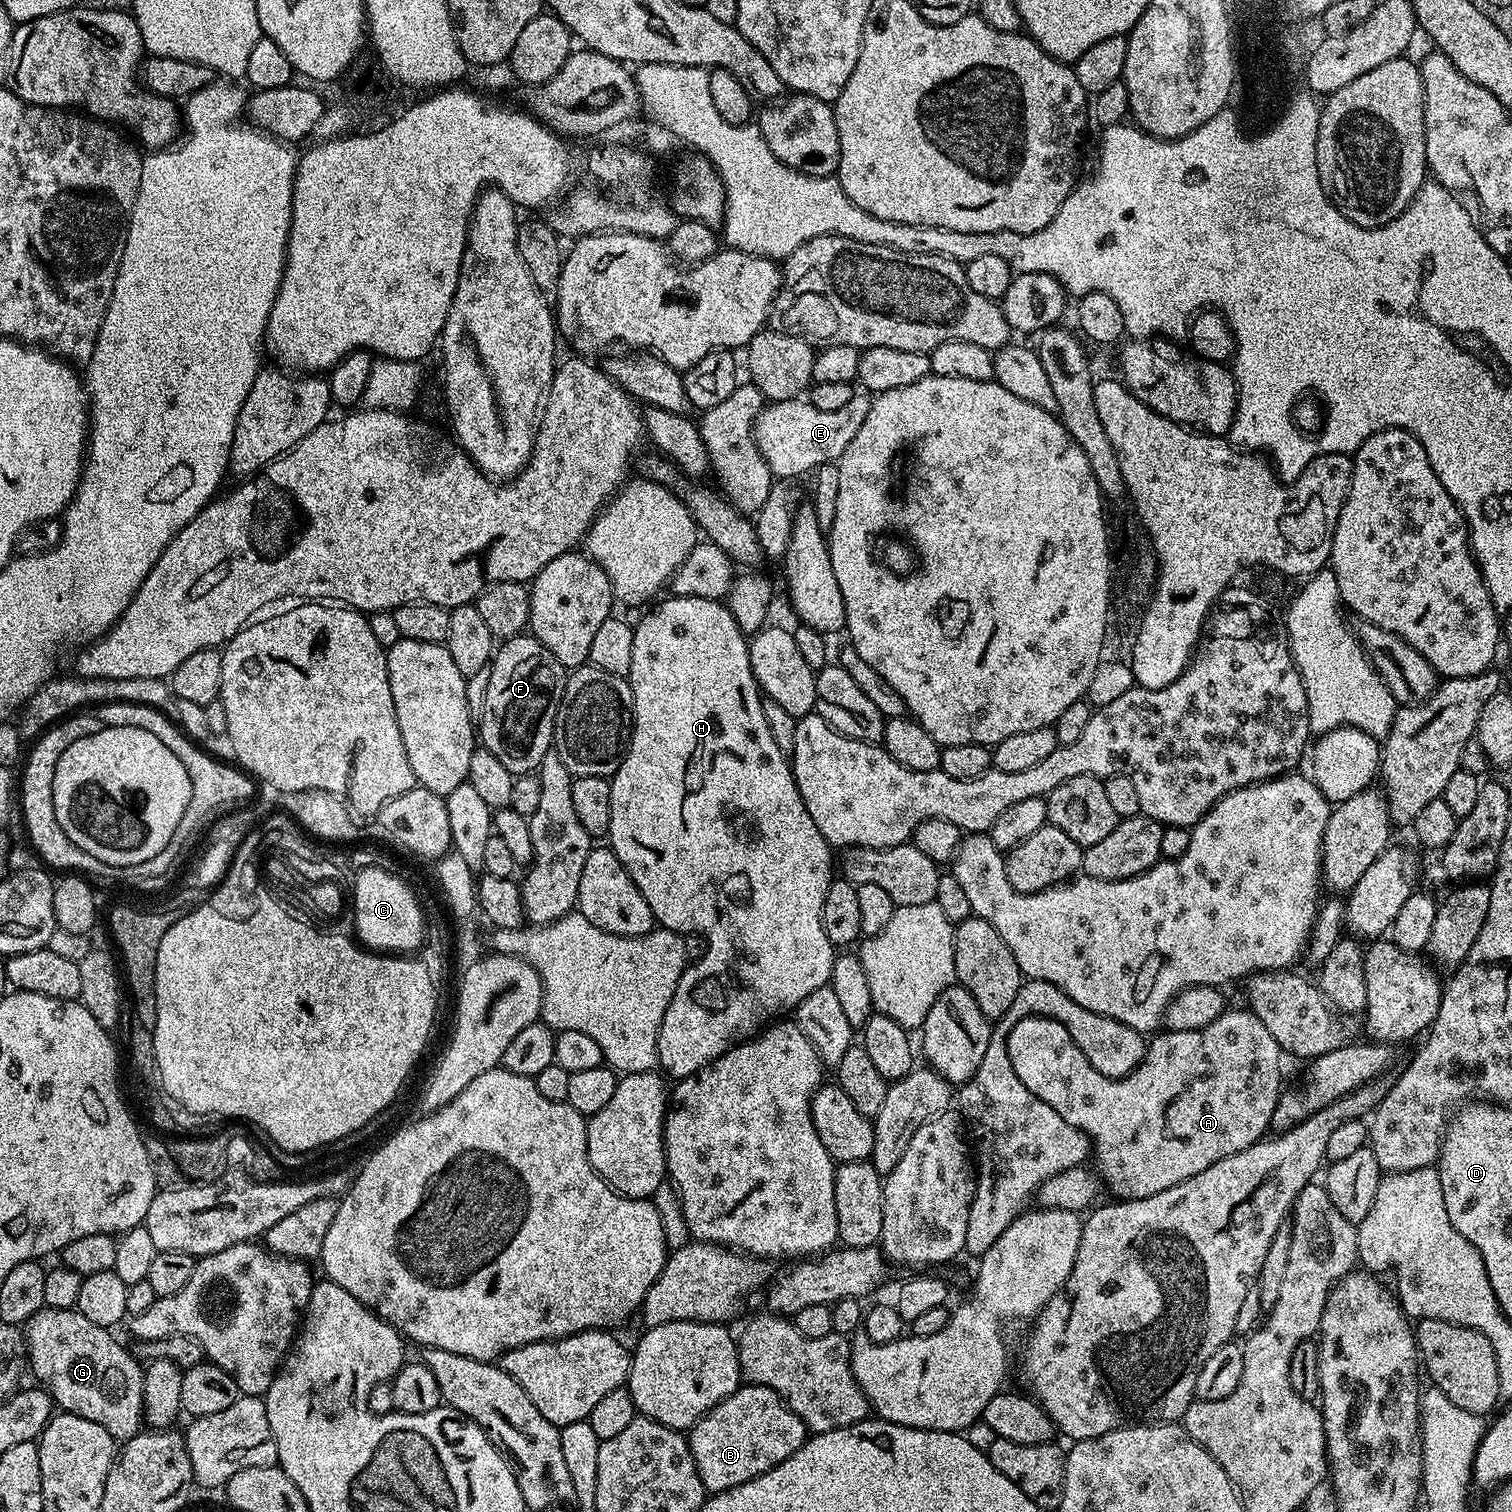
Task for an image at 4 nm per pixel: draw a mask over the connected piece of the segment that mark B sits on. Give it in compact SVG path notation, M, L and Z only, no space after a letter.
M745 1383L692 1425L687 1437L704 1491L715 1494L742 1486L742 1482L750 1482L786 1462L804 1445L806 1429L802 1418L788 1409L778 1393L761 1384Z

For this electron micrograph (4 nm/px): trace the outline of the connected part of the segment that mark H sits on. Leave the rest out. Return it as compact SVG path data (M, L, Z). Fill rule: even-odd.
M685 596L667 599L661 599L655 605L657 608L646 613L640 624L635 625L634 659L630 661L626 677L632 685L634 719L628 751L624 753L624 760L616 773L610 777L612 789L607 839L614 855L622 862L622 866L626 866L630 878L634 878L638 890L642 890L642 898L646 898L655 923L672 932L699 934L708 942L702 959L685 967L658 1030L656 1059L659 1067L669 1077L683 1078L702 1070L702 1066L726 1054L734 1045L752 1039L765 1026L783 1017L780 1016L783 1012L791 1013L807 996L814 994L814 990L825 987L831 981L834 946L830 938L826 938L826 930L822 930L820 911L822 902L826 902L826 890L834 879L834 849L826 842L826 838L822 838L822 830L814 826L814 818L810 818L792 776L789 757L778 746L770 730L762 693L750 666L748 640L734 620L734 614L730 614L727 603Z

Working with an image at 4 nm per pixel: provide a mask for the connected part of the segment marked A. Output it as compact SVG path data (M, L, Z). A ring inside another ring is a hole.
M1236 1008L1233 1012L1232 1009L1225 1010L1221 1016L1214 1018L1214 1022L1210 1022L1210 1026L1202 1026L1202 1030L1178 1030L1177 1032L1164 1030L1153 1035L1147 1041L1144 1049L1143 1062L1129 1076L1123 1076L1117 1080L1106 1074L1098 1074L1098 1070L1094 1070L1094 1066L1090 1066L1086 1054L1082 1054L1082 1050L1078 1050L1074 1038L1070 1038L1070 1030L1066 1030L1066 1026L1062 1026L1062 1022L1051 1020L1048 1016L1024 1016L1022 1022L1018 1022L1014 1039L1010 1044L1012 1065L1018 1078L1026 1086L1026 1090L1030 1090L1030 1094L1034 1094L1042 1102L1046 1102L1046 1106L1058 1110L1058 1114L1062 1114L1062 1118L1067 1124L1088 1135L1090 1152L1094 1160L1096 1156L1095 1171L1106 1185L1107 1191L1109 1188L1113 1192L1113 1197L1122 1200L1146 1198L1150 1194L1170 1190L1170 1186L1178 1186L1178 1182L1186 1182L1186 1178L1206 1170L1206 1166L1210 1166L1222 1158L1230 1158L1230 1154L1238 1154L1238 1150L1246 1150L1250 1146L1254 1146L1260 1140L1265 1139L1266 1133L1271 1129L1274 1106L1279 1102L1282 1091L1282 1085L1280 1085L1282 1053L1278 1042L1274 1042L1270 1030L1266 1030L1266 1026L1262 1026L1262 1022L1258 1022L1258 1018L1251 1010L1241 1008Z

